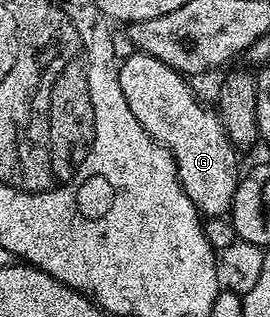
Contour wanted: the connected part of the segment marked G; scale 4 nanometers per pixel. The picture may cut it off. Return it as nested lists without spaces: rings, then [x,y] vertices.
[[[130,52],[126,59],[121,59],[118,79],[120,92],[124,92],[128,108],[132,108],[132,116],[140,120],[150,138],[174,157],[180,184],[199,215],[206,218],[229,215],[240,181],[240,154],[226,135],[219,111],[209,110],[204,103],[198,102],[193,88],[186,83],[189,81],[164,64],[164,60],[156,60],[156,56]]]

